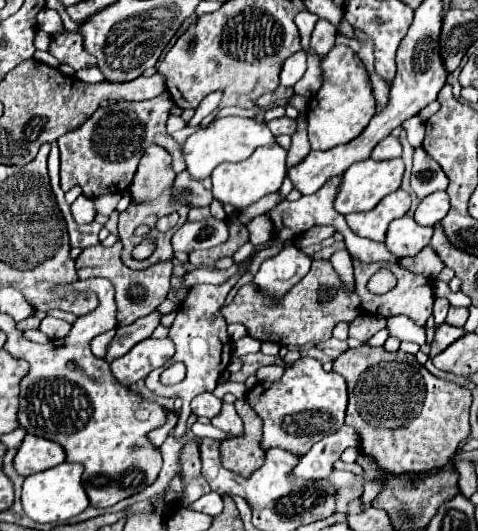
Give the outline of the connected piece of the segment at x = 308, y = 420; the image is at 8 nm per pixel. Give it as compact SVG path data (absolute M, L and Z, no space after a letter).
M302 357L296 363L292 363L290 369L284 371L284 375L274 381L274 383L256 383L248 393L246 393L246 401L248 405L256 411L256 415L264 421L264 437L262 437L262 445L264 447L280 447L280 449L288 449L294 455L304 455L306 451L310 451L310 447L326 437L332 435L334 431L338 431L338 427L344 425L344 413L346 413L346 381L342 375L334 373L334 371L324 371L322 363L318 359L312 357Z

